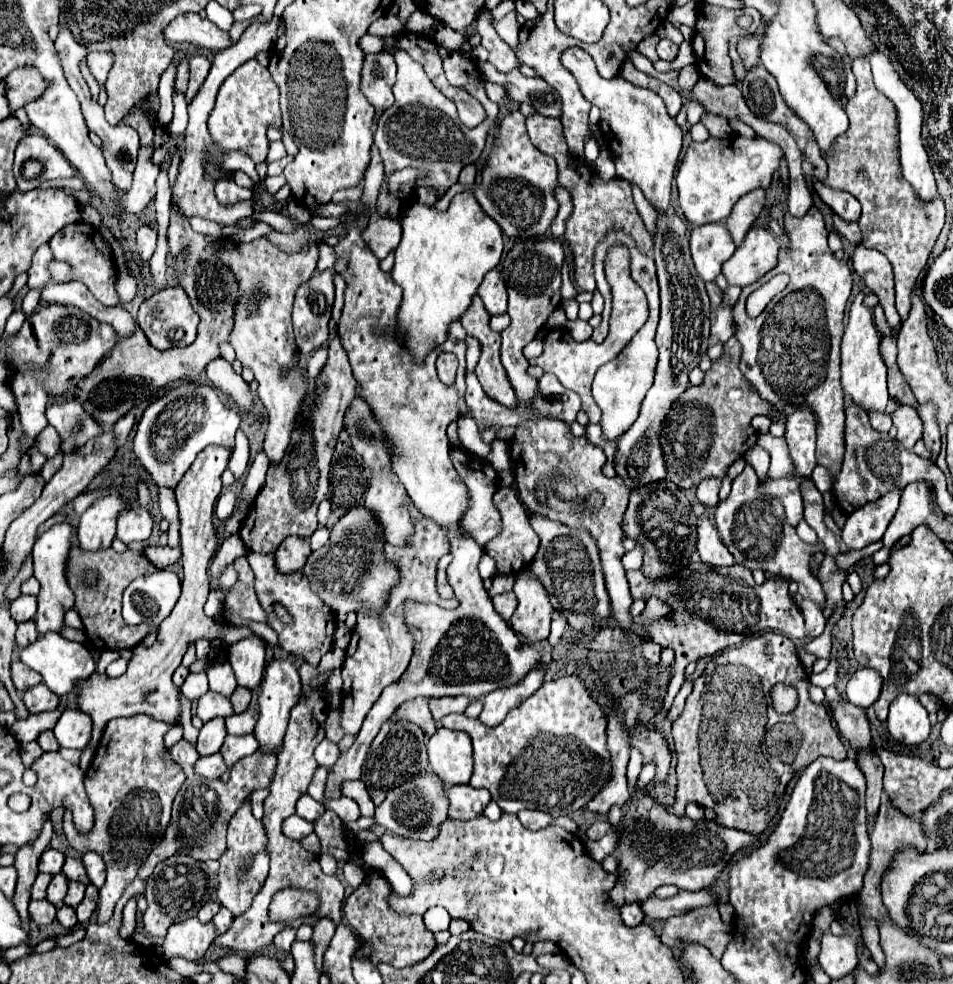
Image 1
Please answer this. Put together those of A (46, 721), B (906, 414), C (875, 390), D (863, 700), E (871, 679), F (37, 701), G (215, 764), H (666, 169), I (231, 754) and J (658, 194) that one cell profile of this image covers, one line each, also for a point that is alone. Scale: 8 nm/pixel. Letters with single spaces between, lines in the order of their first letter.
A
B
C
D E
F
G
H J
I

